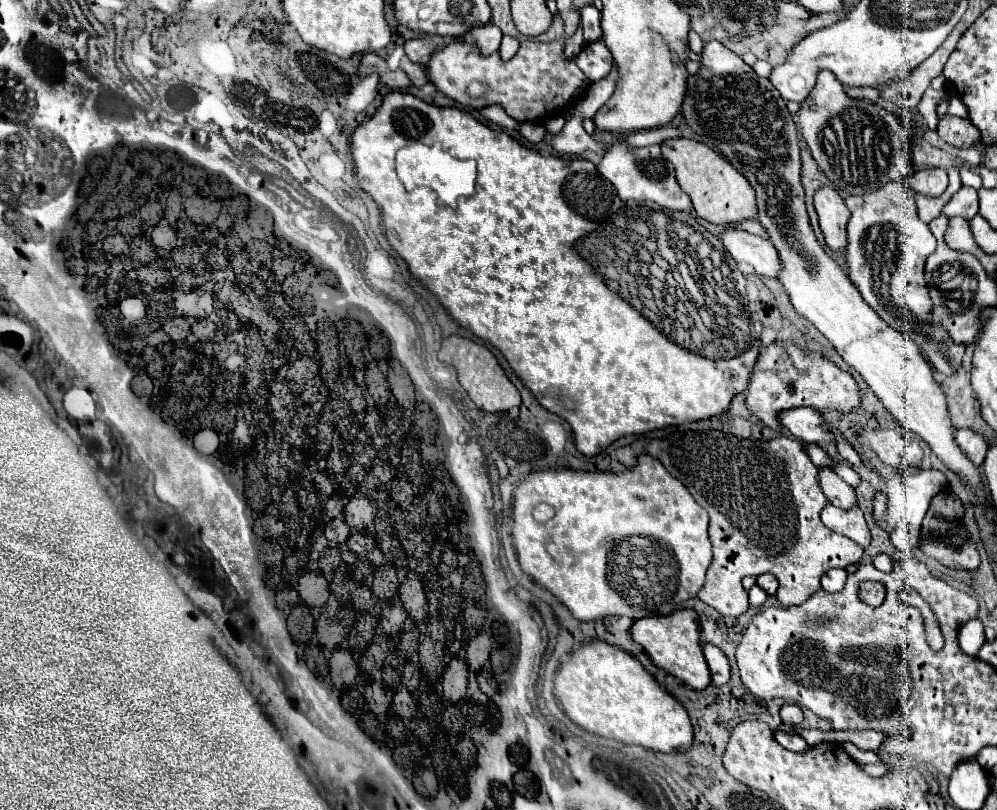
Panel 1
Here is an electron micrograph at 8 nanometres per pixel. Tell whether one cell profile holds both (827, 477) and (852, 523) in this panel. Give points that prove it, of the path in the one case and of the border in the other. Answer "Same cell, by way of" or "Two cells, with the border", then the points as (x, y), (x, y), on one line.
Two cells, with the border (830, 503), (833, 504), (833, 506), (836, 506), (837, 508), (842, 508), (843, 510), (850, 510), (858, 507)

